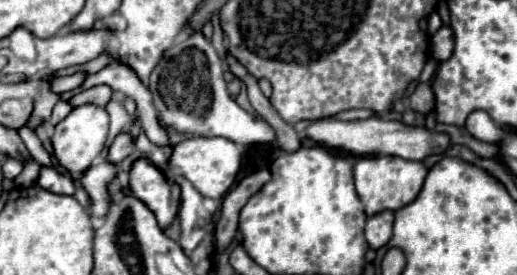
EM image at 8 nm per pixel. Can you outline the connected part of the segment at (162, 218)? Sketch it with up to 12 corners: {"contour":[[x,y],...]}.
{"contour":[[148,159],[130,169],[130,191],[166,229],[180,187]]}

